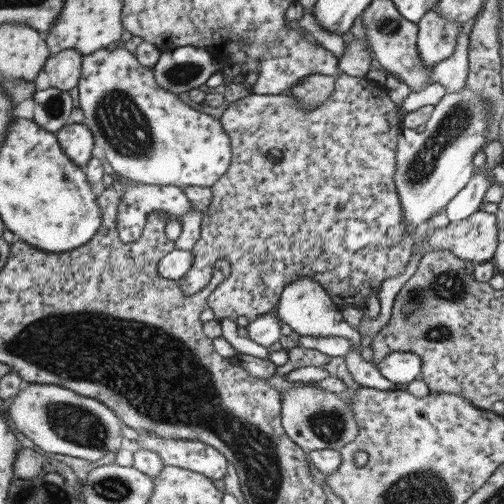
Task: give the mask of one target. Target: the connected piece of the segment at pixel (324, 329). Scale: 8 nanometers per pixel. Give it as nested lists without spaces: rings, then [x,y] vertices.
[[[312,277],[301,278],[285,286],[277,306],[276,312],[281,323],[292,327],[292,331],[300,336],[314,336],[316,338],[338,336],[348,339],[351,343],[351,348],[356,348],[358,352],[364,349],[361,346],[362,337],[354,323],[346,323],[343,320],[343,308],[336,305],[330,299],[326,289]]]

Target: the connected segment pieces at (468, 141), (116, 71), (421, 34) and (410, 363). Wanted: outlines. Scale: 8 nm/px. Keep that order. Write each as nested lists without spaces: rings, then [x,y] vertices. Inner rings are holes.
[[[464,86],[461,92],[447,93],[436,104],[425,123],[424,132],[402,128],[396,148],[394,184],[408,235],[421,235],[428,228],[430,217],[440,213],[447,204],[470,182],[477,168],[474,154],[485,147],[490,126],[490,103]]]
[[[123,46],[115,50],[102,48],[83,55],[78,80],[79,108],[83,110],[81,122],[90,127],[98,153],[110,162],[114,176],[128,178],[152,186],[202,186],[211,188],[218,178],[226,174],[232,162],[230,135],[222,127],[221,119],[214,118],[199,109],[190,107],[180,96],[166,91],[154,79],[152,68],[138,63],[136,55]]]
[[[434,7],[419,20],[418,28],[416,45],[420,59],[428,69],[454,54],[462,30],[460,21],[442,17],[438,7]]]
[[[412,352],[388,354],[376,368],[390,382],[408,385],[420,376],[422,362],[419,357]]]

